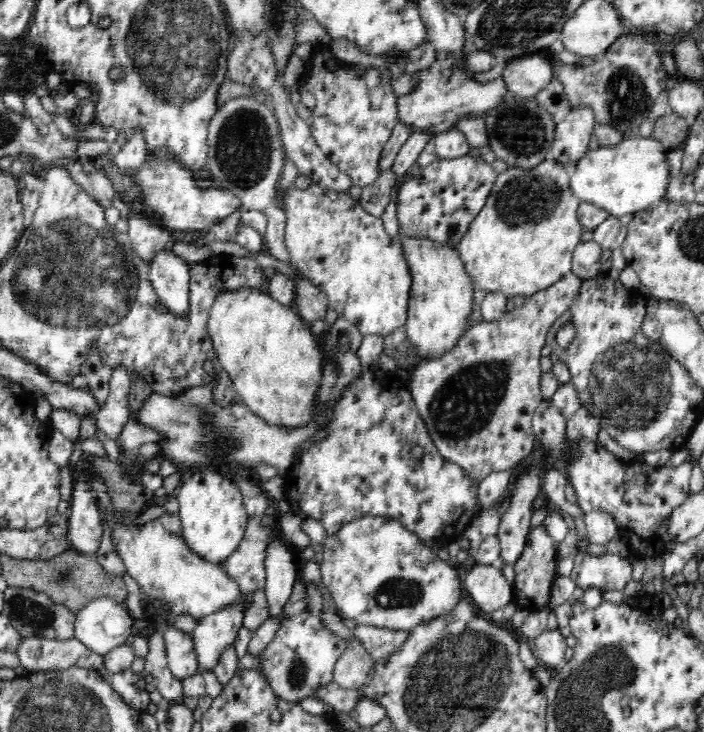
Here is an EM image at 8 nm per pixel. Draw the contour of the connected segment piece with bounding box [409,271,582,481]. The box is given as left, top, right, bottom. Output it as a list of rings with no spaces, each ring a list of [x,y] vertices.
[[[572,271],[568,272],[568,274],[565,274],[560,280],[552,284],[552,286],[548,286],[548,288],[540,292],[535,292],[527,296],[521,306],[515,307],[514,310],[510,310],[510,312],[506,311],[497,321],[484,321],[482,323],[476,323],[475,326],[470,326],[466,334],[458,340],[458,344],[456,344],[450,352],[444,353],[444,356],[425,361],[424,364],[419,364],[412,370],[412,375],[410,376],[411,383],[409,384],[411,390],[409,392],[422,418],[422,427],[427,429],[430,438],[434,441],[436,448],[439,449],[439,453],[448,461],[449,465],[452,465],[454,462],[458,465],[462,465],[462,468],[466,469],[475,480],[481,481],[484,480],[484,477],[488,476],[490,472],[512,469],[534,450],[536,435],[534,434],[531,422],[535,408],[544,400],[540,389],[540,376],[542,374],[542,370],[540,369],[540,350],[542,350],[546,344],[546,334],[548,334],[550,326],[552,326],[552,324],[556,322],[556,319],[562,313],[565,313],[568,307],[573,303],[575,296],[580,290],[581,281],[582,279],[576,276]]]

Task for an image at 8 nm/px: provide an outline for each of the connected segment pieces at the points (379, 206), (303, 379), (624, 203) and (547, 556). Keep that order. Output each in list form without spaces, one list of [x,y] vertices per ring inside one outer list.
[[[392,169],[382,171],[373,184],[361,190],[360,201],[363,208],[372,216],[381,218],[386,206],[394,200],[393,186]]]
[[[250,285],[222,289],[213,297],[208,310],[208,330],[217,359],[232,379],[241,401],[256,416],[276,425],[304,425],[312,416],[317,384],[322,380],[321,340],[316,340],[309,325],[294,307],[280,304],[269,292]]]
[[[630,133],[616,145],[586,150],[574,176],[569,176],[569,187],[581,202],[595,204],[617,219],[624,214],[640,212],[649,205],[658,204],[667,192],[670,183],[667,154],[668,150],[658,140]]]
[[[543,524],[529,530],[523,553],[513,564],[515,577],[513,584],[514,603],[518,608],[529,611],[540,611],[548,606],[551,588],[557,577],[557,559],[554,541]]]

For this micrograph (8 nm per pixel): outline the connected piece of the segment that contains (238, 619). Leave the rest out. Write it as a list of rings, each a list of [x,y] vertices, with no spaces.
[[[251,595],[242,596],[234,605],[225,607],[222,611],[210,614],[202,618],[194,628],[193,636],[195,636],[196,657],[198,659],[198,670],[200,675],[208,672],[213,672],[220,661],[220,656],[230,646],[235,644],[238,632],[243,628],[244,611],[248,607],[248,602],[251,602]]]

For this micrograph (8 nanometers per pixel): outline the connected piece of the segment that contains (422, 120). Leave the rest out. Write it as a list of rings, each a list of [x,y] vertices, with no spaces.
[[[440,52],[438,60],[435,60],[428,70],[418,72],[416,88],[406,96],[397,96],[398,123],[408,127],[412,134],[428,133],[434,136],[443,134],[454,130],[460,121],[487,118],[492,111],[496,111],[500,100],[509,94],[506,81],[502,78],[482,86],[470,80],[468,72],[460,72],[454,68],[456,58],[450,58],[444,52]]]

